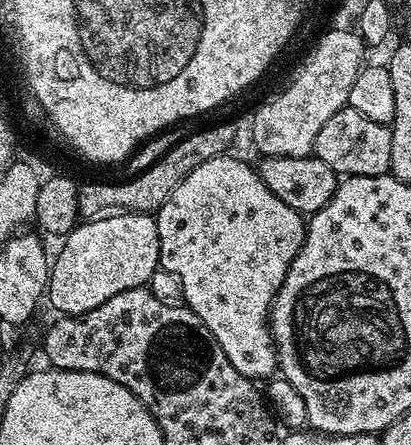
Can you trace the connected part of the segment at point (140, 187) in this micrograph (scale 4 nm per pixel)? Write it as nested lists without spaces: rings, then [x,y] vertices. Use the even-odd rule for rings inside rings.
[[[216,123],[213,127],[204,127],[185,139],[180,139],[161,159],[156,159],[141,175],[128,179],[125,183],[80,183],[78,193],[78,209],[81,220],[98,219],[101,215],[109,213],[123,213],[134,211],[137,215],[152,215],[159,211],[160,206],[168,200],[170,193],[182,185],[182,181],[202,161],[210,161],[210,157],[218,157],[225,154],[233,146],[235,141],[237,124]]]

